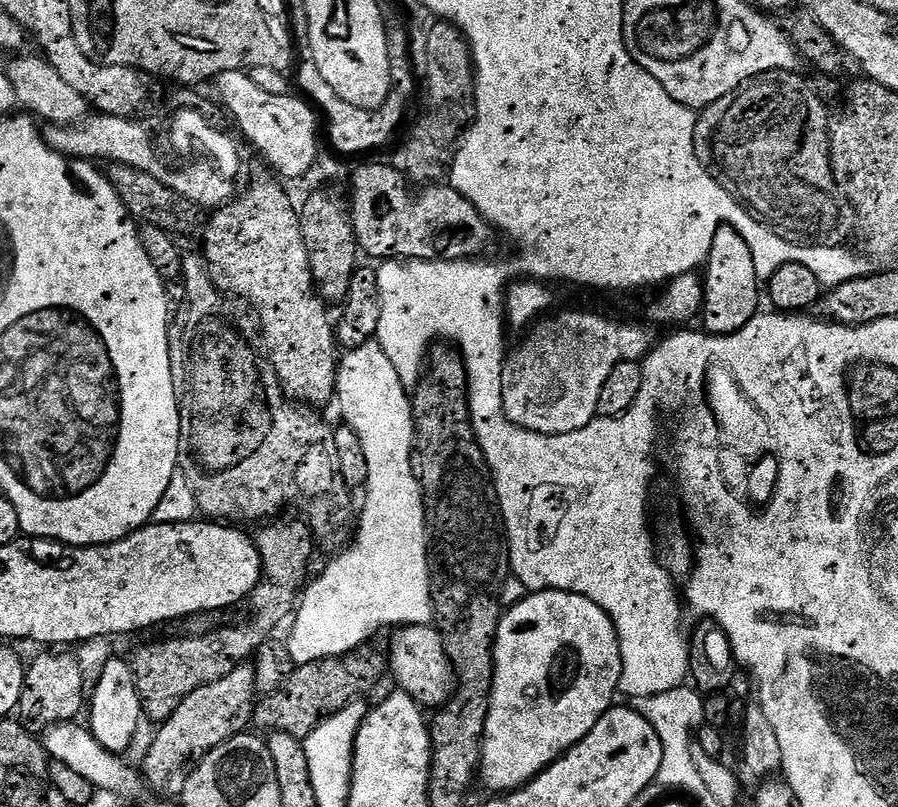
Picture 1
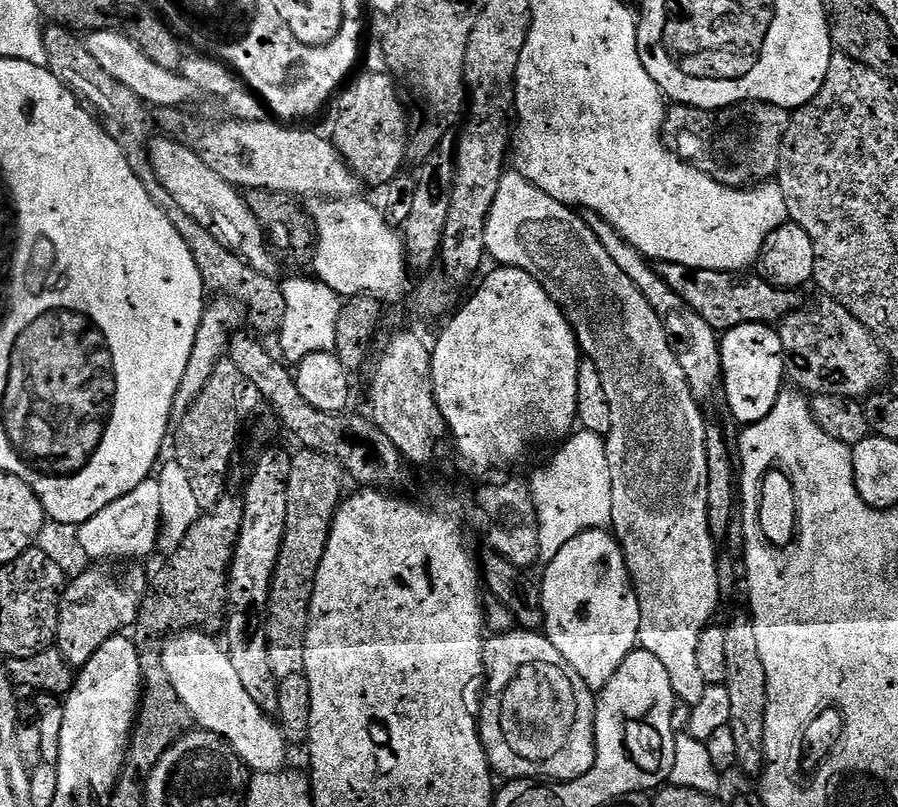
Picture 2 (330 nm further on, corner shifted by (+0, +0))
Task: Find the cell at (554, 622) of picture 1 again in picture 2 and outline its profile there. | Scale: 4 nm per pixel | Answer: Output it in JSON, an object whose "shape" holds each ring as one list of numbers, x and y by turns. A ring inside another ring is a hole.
{"shape":[[603,528,586,530,566,542,552,560,547,561,544,581,539,581,541,606,544,611,543,635,566,658,566,662,586,682,586,686,599,690,618,674,618,666,626,662,626,658,635,652,640,643,640,603,620,549,611,531]]}

